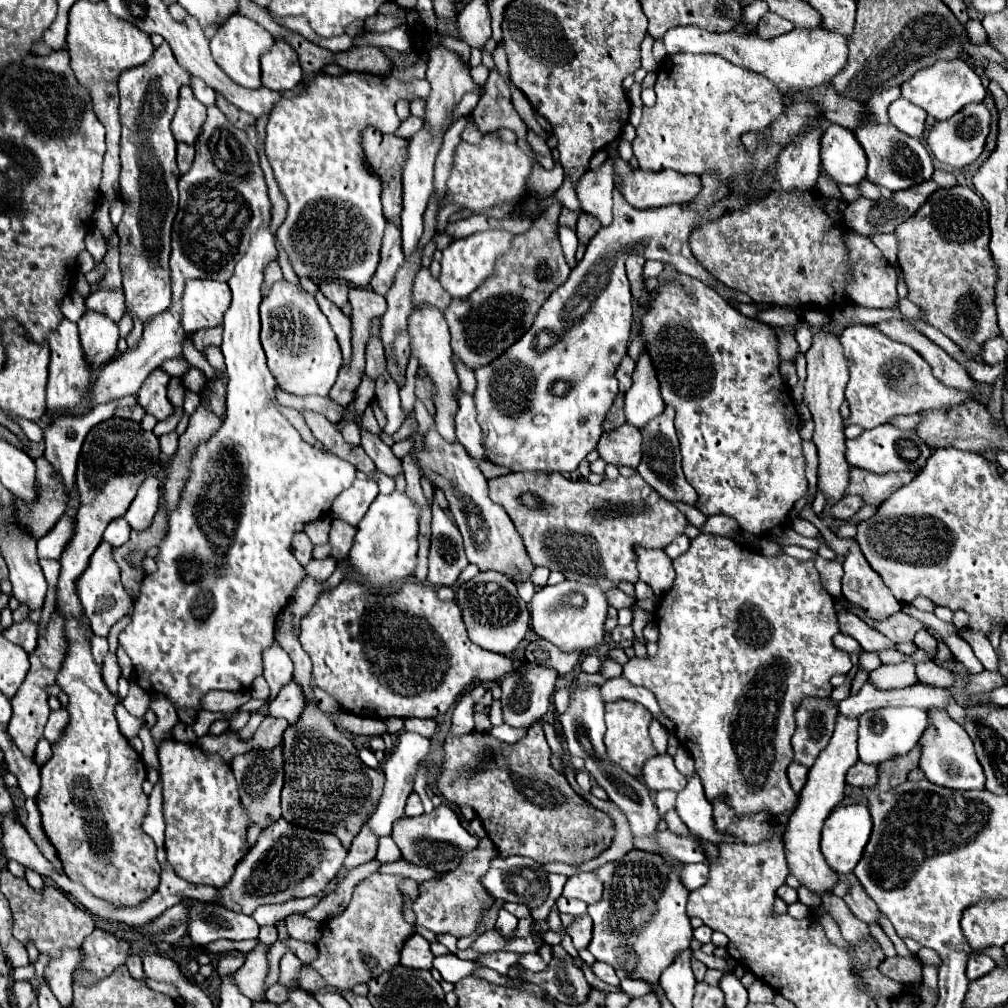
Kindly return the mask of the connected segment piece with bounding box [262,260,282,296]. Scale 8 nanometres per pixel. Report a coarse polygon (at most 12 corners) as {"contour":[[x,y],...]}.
{"contour":[[276,260],[264,270],[262,296],[270,292],[270,286],[282,280],[282,270]]}

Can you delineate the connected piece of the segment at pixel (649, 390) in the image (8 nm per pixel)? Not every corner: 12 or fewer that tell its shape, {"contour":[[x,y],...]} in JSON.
{"contour":[[646,350],[626,392],[626,420],[640,429],[664,410]]}

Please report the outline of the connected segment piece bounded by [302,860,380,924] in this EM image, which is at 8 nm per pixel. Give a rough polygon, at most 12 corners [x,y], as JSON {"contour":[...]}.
{"contour":[[380,862],[346,872],[336,890],[322,896],[318,906],[302,916],[320,924],[340,916],[354,886],[372,874]]}

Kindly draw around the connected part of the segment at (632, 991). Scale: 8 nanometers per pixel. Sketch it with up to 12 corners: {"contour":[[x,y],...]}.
{"contour":[[622,980],[622,988],[632,998],[652,990],[646,982]]}

